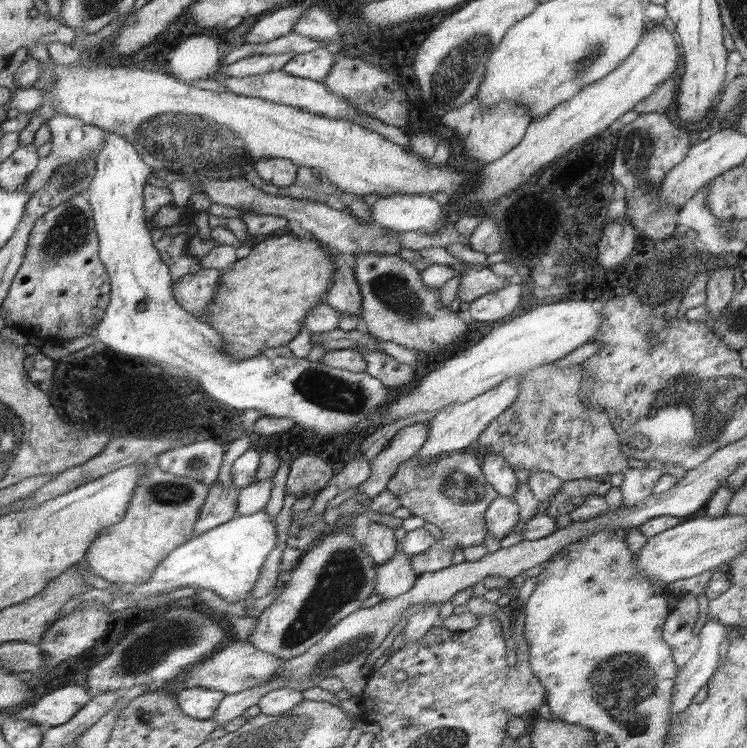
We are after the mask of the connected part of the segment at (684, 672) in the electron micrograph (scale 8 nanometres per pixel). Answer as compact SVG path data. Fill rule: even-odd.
M708 619L698 632L700 647L680 669L678 676L674 677L672 705L670 705L670 714L673 718L692 704L692 698L706 686L716 672L720 660L720 644L728 636L726 633L731 632L713 619Z

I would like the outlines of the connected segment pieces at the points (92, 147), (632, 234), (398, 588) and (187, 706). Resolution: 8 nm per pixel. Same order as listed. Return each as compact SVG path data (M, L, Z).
M56 112L54 116L50 116L46 120L49 130L51 131L51 150L48 156L41 157L38 166L30 173L30 177L24 181L24 185L20 187L20 192L36 192L43 186L49 183L52 173L60 167L62 164L66 164L70 161L84 159L86 155L90 155L90 151L94 151L95 155L100 153L101 144L104 143L107 133L97 126L90 126L84 124L82 120L78 118L72 118L66 114L60 114Z
M618 218L606 224L597 242L598 264L606 271L622 266L634 252L637 237L636 230L628 218Z
M398 552L385 564L375 565L374 594L380 596L382 601L396 598L415 586L419 575L411 569L410 558L411 556Z
M204 687L186 688L177 693L179 706L184 714L200 720L213 718L216 708L224 698L225 693Z

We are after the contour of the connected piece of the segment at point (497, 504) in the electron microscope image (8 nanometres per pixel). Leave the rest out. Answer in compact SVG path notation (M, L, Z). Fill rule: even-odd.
M499 496L486 513L487 532L499 542L510 535L519 524L519 507L510 498Z

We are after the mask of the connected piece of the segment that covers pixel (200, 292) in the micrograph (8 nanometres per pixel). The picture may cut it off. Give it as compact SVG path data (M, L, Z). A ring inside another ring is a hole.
M200 268L195 274L174 281L172 294L184 309L197 318L201 318L202 314L206 312L204 308L210 306L218 285L220 285L220 280L218 269Z

